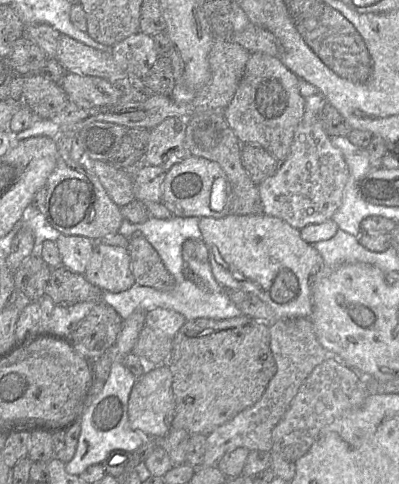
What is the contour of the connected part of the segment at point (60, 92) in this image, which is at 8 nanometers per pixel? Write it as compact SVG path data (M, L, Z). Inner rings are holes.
M41 73L25 77L22 102L36 119L54 119L70 103L61 84Z

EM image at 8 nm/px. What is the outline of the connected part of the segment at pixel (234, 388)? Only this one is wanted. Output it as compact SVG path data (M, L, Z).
M246 315L187 320L172 339L168 365L173 374L174 429L208 435L254 405L277 371L270 348L269 324Z

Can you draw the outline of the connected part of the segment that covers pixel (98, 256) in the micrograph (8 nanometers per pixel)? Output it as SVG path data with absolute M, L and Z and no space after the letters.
M94 243L84 272L86 279L101 291L119 293L135 284L127 248Z

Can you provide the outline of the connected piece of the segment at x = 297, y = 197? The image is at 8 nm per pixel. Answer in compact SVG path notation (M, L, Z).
M252 53L233 99L223 109L227 123L241 144L257 144L280 162L277 172L258 184L263 211L285 220L298 230L309 224L319 224L332 219L341 205L343 190L349 178L349 169L341 150L332 143L332 138L322 125L321 111L327 103L326 100L319 93L304 98L300 93L299 81L299 77L278 57Z

